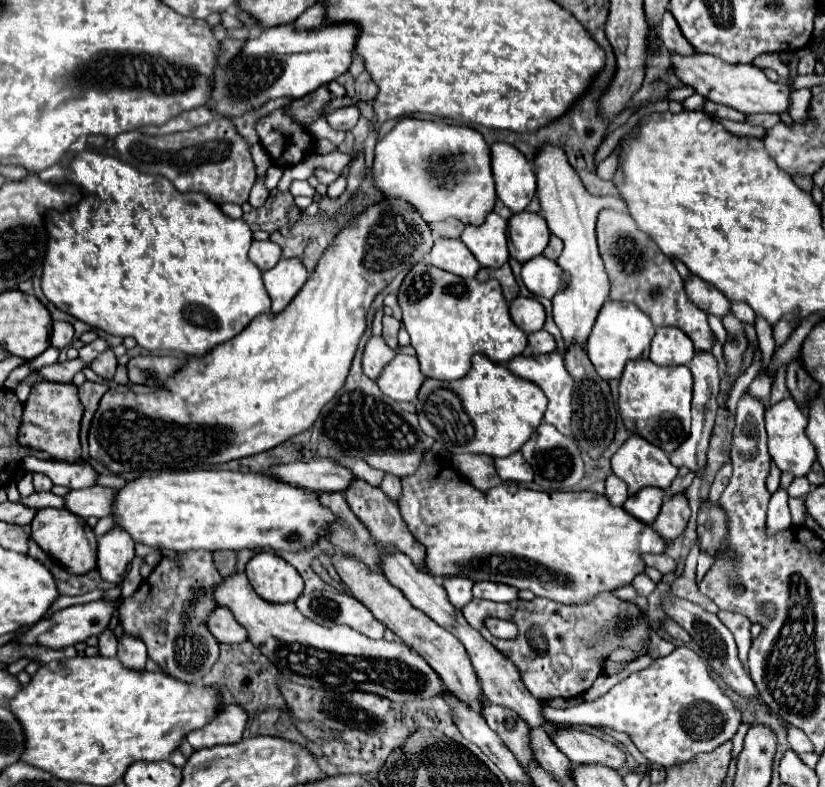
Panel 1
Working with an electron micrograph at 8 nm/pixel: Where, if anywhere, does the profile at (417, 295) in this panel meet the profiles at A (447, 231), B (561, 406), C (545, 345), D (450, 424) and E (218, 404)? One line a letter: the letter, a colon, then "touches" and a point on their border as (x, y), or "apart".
A: apart
B: touches (513, 357)
C: touches (526, 344)
D: touches (469, 369)
E: touches (414, 264)

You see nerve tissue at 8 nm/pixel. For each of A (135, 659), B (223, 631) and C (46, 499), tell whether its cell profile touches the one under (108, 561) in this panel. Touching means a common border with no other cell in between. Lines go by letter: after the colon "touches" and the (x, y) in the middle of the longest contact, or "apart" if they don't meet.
A: apart
B: apart
C: apart

